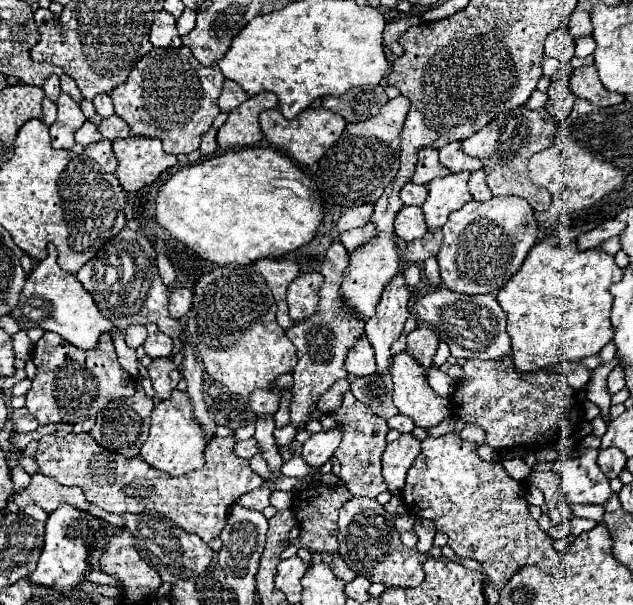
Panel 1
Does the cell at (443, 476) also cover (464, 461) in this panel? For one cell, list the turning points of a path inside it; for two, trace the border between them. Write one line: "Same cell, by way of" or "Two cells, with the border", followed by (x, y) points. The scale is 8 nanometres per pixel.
Same cell, by way of (456, 466)

